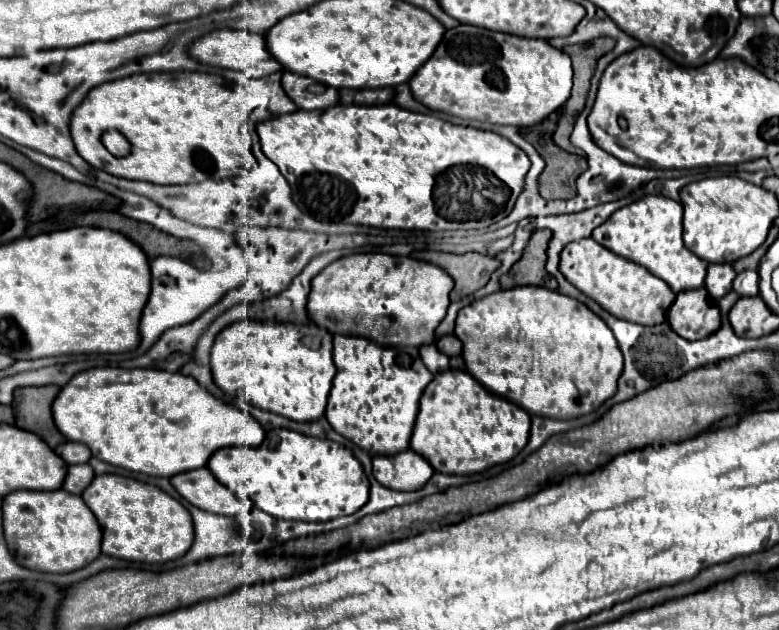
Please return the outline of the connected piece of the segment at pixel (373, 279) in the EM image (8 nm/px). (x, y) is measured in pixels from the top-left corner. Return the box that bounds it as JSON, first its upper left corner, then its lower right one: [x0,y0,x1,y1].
[308,254,452,346]

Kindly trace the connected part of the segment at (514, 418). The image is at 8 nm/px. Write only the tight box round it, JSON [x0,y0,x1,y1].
[410,370,530,474]

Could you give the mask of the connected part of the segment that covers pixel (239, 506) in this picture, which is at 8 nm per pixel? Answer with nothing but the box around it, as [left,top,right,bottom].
[170,468,244,516]

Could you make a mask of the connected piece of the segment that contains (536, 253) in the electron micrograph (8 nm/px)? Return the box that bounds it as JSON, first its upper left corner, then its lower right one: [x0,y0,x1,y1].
[510,230,556,290]

